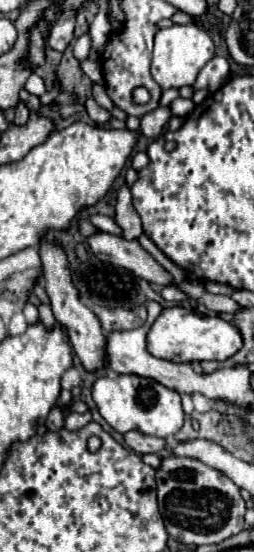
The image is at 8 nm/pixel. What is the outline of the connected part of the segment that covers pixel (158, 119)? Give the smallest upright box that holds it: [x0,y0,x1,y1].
[140,106,170,138]

